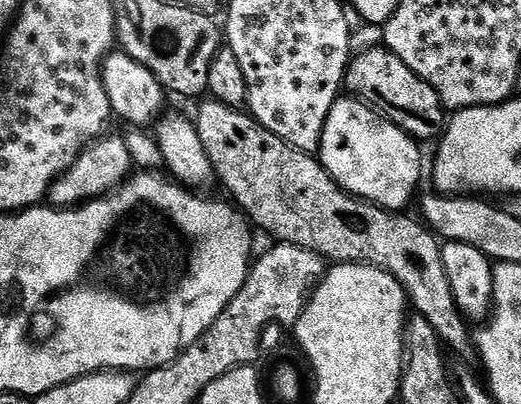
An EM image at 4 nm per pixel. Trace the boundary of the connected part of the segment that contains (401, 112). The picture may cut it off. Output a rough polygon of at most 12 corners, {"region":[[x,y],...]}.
{"region":[[395,53],[350,62],[344,90],[418,141],[447,111]]}

